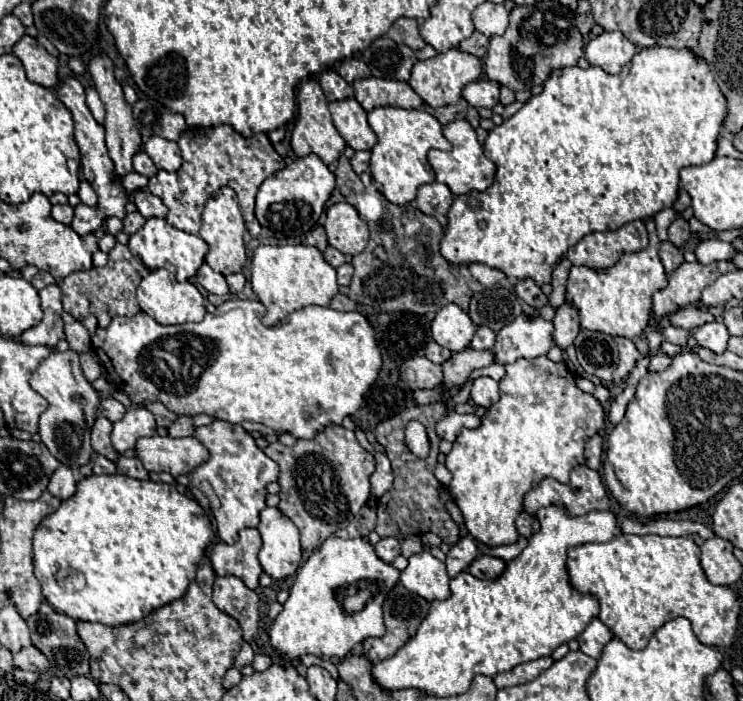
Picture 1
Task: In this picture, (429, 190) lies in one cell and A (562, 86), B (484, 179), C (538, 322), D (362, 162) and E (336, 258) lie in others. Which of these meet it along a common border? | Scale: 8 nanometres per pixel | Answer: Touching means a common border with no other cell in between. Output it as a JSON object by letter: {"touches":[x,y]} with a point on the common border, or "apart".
{"A":{"touches":[451,205]},"B":{"touches":[447,186]},"C":"apart","D":"apart","E":"apart"}

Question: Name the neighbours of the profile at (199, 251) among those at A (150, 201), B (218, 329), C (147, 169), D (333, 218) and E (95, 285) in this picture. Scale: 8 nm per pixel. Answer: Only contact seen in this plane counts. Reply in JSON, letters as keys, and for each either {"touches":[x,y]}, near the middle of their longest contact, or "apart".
{"A":{"touches":[156,217]},"B":"apart","C":"apart","D":"apart","E":{"touches":[138,257]}}

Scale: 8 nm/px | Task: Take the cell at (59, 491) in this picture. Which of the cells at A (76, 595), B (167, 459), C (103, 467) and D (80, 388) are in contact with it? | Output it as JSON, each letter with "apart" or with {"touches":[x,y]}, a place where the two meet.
{"A":{"touches":[72,495]},"B":"apart","C":"apart","D":{"touches":[66,465]}}

